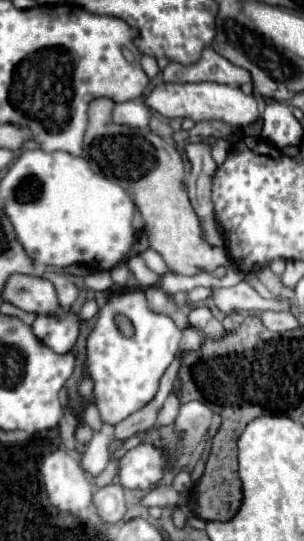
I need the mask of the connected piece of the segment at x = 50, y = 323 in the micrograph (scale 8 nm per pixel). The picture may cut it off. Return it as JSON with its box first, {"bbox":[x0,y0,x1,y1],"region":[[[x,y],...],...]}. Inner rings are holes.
{"bbox":[33,314,79,354],"region":[[[67,314],[65,318],[55,316],[37,316],[33,322],[33,334],[49,346],[57,354],[67,354],[79,334],[79,318],[75,314]]]}

